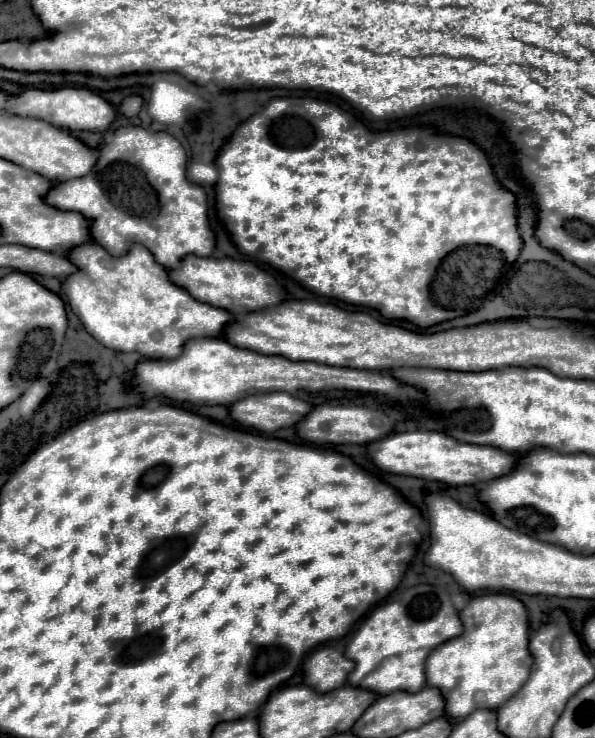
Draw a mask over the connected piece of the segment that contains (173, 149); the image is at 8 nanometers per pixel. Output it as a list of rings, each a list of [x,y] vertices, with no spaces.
[[[120,127],[114,131],[110,143],[104,143],[98,153],[96,167],[80,179],[70,179],[64,183],[56,183],[54,189],[48,193],[46,201],[64,211],[78,211],[94,221],[92,225],[92,239],[108,249],[112,257],[122,257],[128,253],[130,243],[144,245],[152,251],[154,259],[168,267],[180,267],[180,261],[188,255],[210,257],[216,249],[216,235],[208,219],[208,197],[204,189],[192,183],[186,175],[186,151],[178,139],[168,133],[150,133],[142,127]]]

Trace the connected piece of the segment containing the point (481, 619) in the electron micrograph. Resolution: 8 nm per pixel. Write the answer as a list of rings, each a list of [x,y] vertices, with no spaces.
[[[432,585],[438,593],[446,593],[450,597],[452,607],[460,612],[460,619],[464,623],[464,633],[452,641],[446,641],[444,645],[436,647],[428,659],[426,659],[426,679],[430,687],[438,687],[446,699],[446,715],[462,721],[476,709],[498,709],[504,701],[508,701],[520,685],[528,679],[528,669],[532,669],[532,653],[528,653],[528,613],[526,607],[520,599],[508,593],[488,593],[488,595],[478,595],[474,597],[468,605],[468,594],[463,594],[460,587],[460,593],[448,593],[440,585]]]

